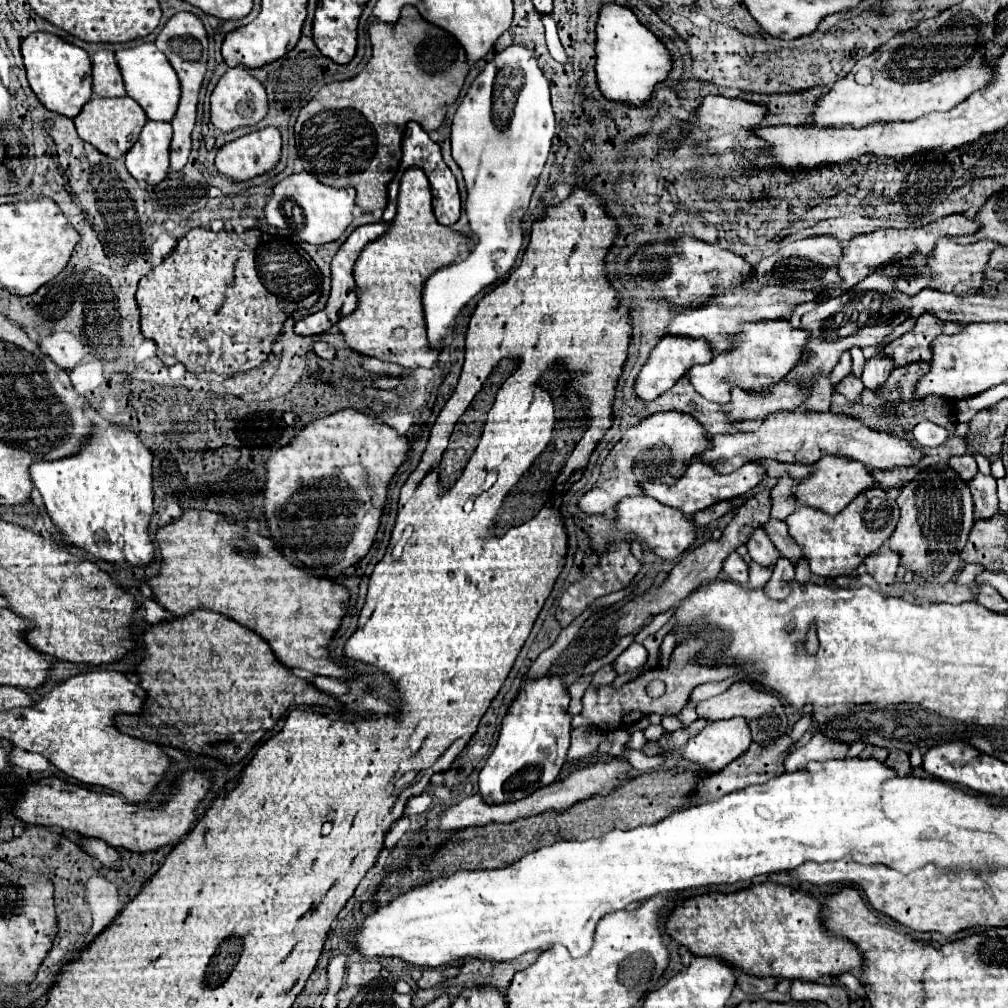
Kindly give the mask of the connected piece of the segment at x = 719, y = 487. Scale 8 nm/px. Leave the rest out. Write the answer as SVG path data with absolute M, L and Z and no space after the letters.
M695 460L691 462L691 466L687 468L685 476L677 480L675 486L667 486L667 484L657 484L657 482L647 482L643 484L643 492L651 498L655 498L657 502L663 502L667 506L673 506L673 508L679 508L683 510L683 514L695 514L699 510L705 510L717 502L723 502L723 500L733 500L733 498L739 498L743 494L747 494L749 490L753 490L765 476L765 468L751 462L751 464L745 464L741 466L739 470L731 472L731 474L719 474L711 468L711 464L703 464L701 460Z

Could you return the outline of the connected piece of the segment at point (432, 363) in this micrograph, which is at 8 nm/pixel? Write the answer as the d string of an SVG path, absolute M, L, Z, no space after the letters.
M411 168L403 174L401 188L399 188L399 206L397 206L397 216L389 226L389 232L377 238L375 242L367 244L363 252L357 258L355 264L355 282L359 286L359 306L353 314L345 316L339 320L339 328L345 336L345 342L365 354L379 358L383 362L393 362L403 368L435 368L439 362L439 350L429 346L427 332L425 332L425 316L423 316L423 302L421 302L421 292L427 276L431 272L437 272L439 268L445 268L447 264L453 264L461 250L461 244L467 244L469 238L461 232L451 230L449 226L441 226L435 216L433 216L433 206L431 206L431 188L425 172L421 168Z

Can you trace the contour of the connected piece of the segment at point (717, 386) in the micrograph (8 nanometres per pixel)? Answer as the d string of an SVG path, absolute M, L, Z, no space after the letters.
M787 322L769 324L745 324L745 330L735 336L733 348L729 352L717 354L705 366L693 366L689 370L689 380L693 388L707 400L717 404L731 402L731 388L739 386L747 392L765 394L775 384L785 380L785 376L805 362L805 344L809 340L807 330L793 330Z

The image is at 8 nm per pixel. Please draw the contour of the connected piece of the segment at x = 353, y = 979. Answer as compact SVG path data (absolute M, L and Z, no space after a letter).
M375 962L375 964L351 964L347 968L347 974L345 974L345 980L347 984L351 986L365 986L367 982L375 980L381 972L381 964Z

